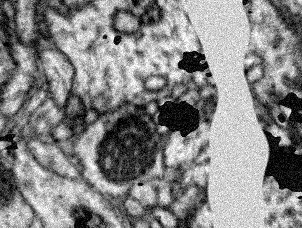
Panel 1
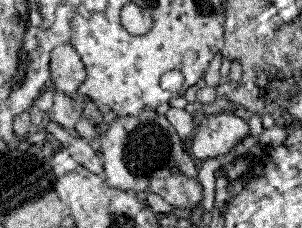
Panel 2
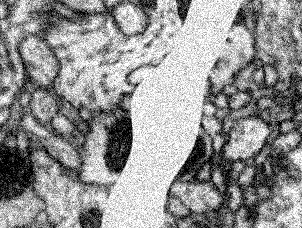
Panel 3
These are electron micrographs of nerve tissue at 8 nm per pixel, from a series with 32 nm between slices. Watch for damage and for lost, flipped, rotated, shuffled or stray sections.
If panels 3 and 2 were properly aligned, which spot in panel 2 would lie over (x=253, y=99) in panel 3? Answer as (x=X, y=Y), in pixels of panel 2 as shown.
(x=222, y=93)

